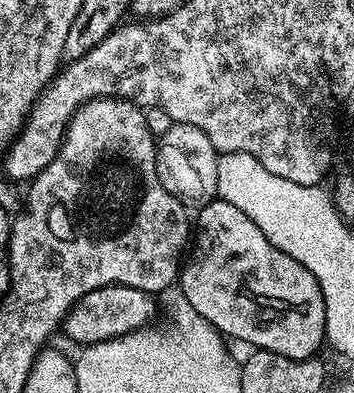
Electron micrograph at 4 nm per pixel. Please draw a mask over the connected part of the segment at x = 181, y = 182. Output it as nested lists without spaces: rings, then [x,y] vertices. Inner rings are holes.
[[[168,125],[163,138],[158,139],[155,159],[157,160],[157,176],[161,184],[178,202],[188,208],[202,208],[217,198],[217,160],[219,154],[213,148],[209,136],[201,132],[201,128]]]

